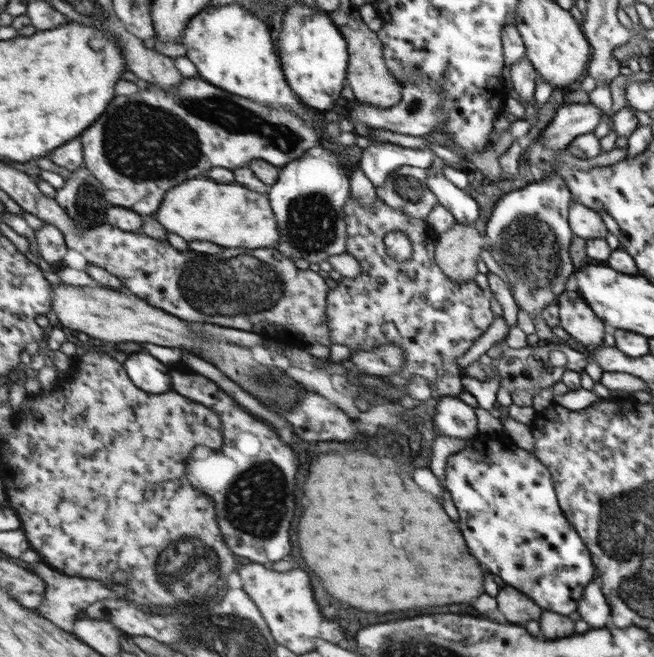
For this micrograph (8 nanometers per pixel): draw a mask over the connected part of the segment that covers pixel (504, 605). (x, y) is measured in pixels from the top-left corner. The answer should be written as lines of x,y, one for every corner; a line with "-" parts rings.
511,586
499,588
495,600
497,600
497,610
511,624
523,622
523,620
537,620
541,614
542,608
539,608
532,599
527,598
521,591
513,590

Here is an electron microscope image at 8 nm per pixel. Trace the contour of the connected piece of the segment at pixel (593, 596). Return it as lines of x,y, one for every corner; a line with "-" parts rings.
594,581
589,582
583,590
583,596
577,608
577,614
587,626
591,628
603,628
607,624
609,605
605,602
605,596
601,594
601,588

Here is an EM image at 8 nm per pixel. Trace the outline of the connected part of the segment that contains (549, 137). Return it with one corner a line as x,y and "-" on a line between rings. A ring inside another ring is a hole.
566,104
555,110
553,119
541,130
545,148
562,150
580,134
593,132
603,113
591,104

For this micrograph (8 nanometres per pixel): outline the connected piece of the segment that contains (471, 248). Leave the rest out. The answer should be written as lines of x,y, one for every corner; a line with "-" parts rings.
453,223
453,226
436,236
436,264
453,282
465,282
477,274
475,262
481,251
489,252
471,224

